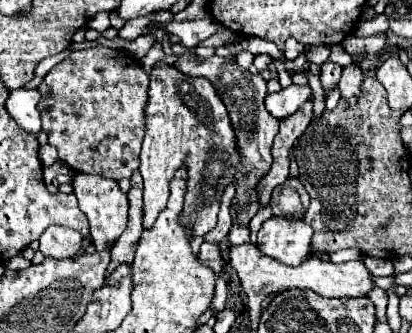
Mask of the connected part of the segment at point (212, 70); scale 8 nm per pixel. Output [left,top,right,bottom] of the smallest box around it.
[174,52,278,224]

